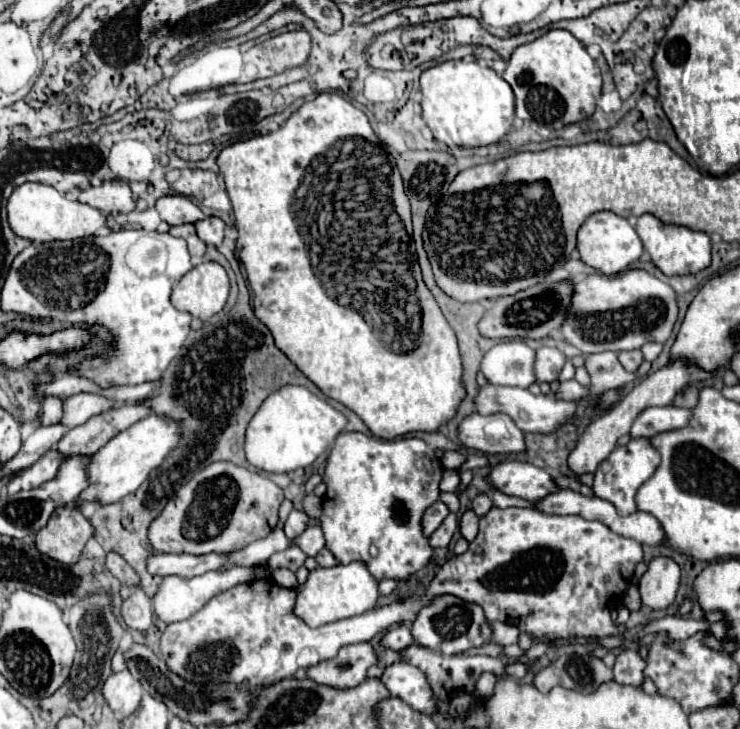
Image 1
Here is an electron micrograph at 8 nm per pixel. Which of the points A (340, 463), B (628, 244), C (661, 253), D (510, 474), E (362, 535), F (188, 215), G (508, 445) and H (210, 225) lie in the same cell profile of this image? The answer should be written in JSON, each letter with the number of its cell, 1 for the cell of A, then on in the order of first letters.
{"A":1,"B":2,"C":3,"D":4,"E":1,"F":5,"G":6,"H":7}

